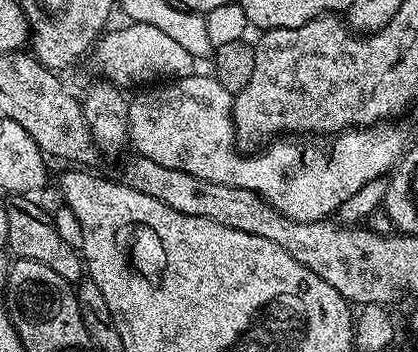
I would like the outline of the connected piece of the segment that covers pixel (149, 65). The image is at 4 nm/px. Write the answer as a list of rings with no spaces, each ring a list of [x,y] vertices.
[[[128,22],[125,25],[125,28],[116,28],[113,32],[105,31],[90,52],[97,70],[104,75],[101,77],[107,83],[114,84],[121,90],[127,90],[131,84],[144,86],[149,82],[163,81],[165,78],[190,76],[197,71],[197,57],[190,55],[174,38],[162,34],[162,30],[157,30],[149,24],[135,22]]]

